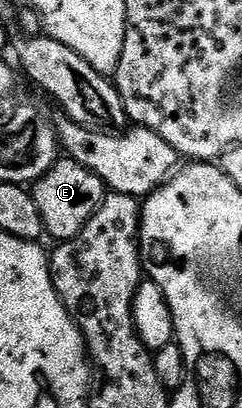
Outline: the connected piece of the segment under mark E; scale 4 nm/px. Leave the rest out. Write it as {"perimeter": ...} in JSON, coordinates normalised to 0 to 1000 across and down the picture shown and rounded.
{"perimeter":[[[260,382],[219,402],[219,412],[202,412],[202,422],[186,422],[186,431],[140,449],[136,473],[194,574],[227,581],[231,596],[248,596],[318,578],[318,569],[335,569],[368,539],[384,539],[401,510],[417,510],[450,468],[417,431],[368,422],[368,412],[318,402],[298,387]]]}

